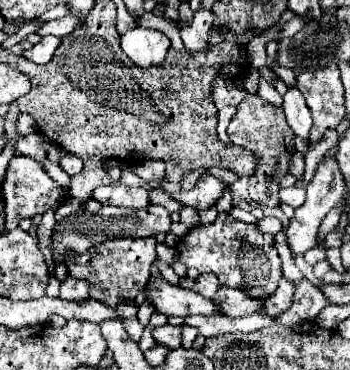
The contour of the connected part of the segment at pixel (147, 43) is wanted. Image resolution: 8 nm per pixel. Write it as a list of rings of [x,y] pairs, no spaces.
[[[134,28],[120,36],[120,46],[136,66],[148,68],[164,60],[170,50],[170,40],[160,30]]]

